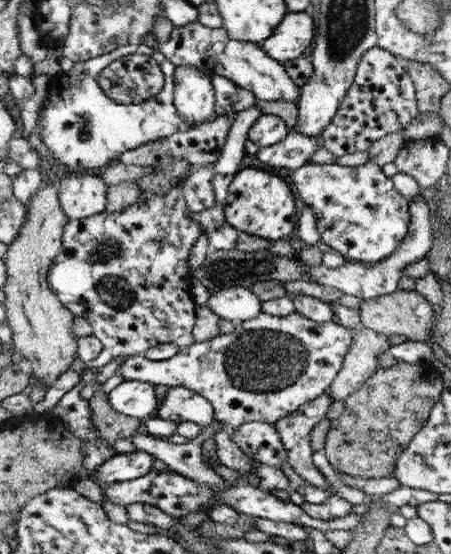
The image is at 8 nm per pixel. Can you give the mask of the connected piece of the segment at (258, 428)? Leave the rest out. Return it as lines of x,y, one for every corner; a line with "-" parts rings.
251,421
237,427
230,436
240,450
253,460
279,468
287,461
279,432
271,424

